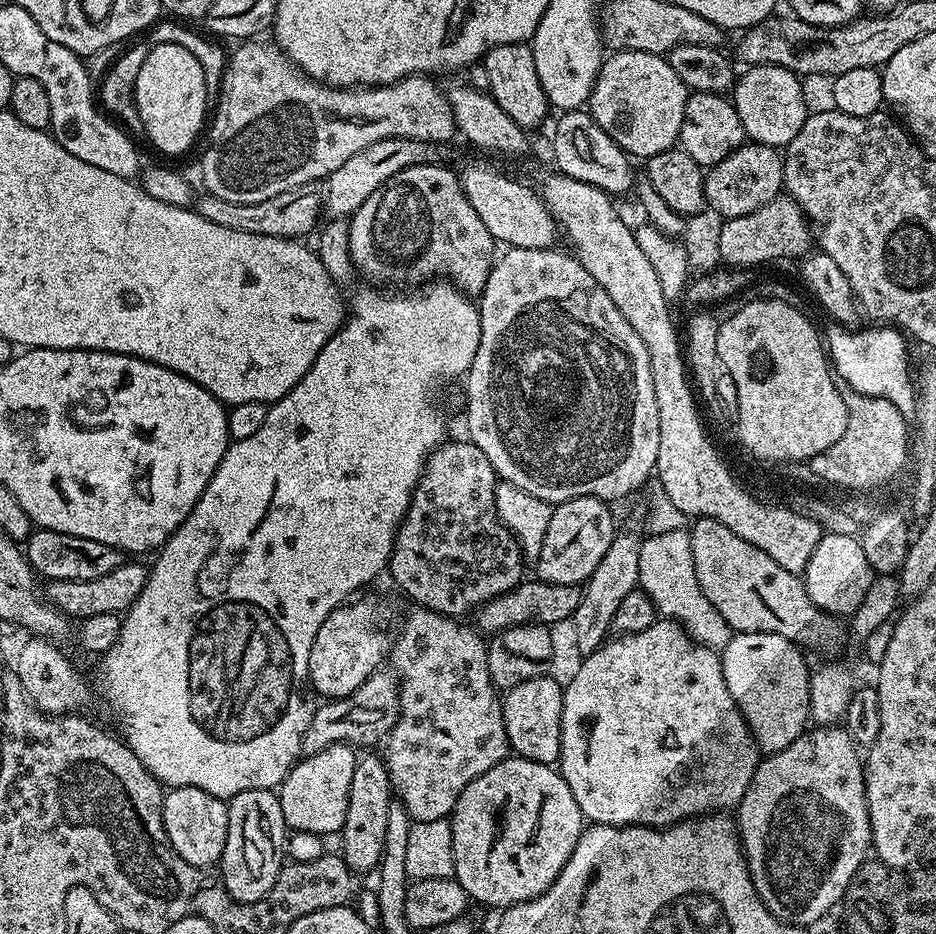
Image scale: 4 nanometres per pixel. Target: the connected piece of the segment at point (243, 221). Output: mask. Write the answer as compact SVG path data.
M316 182L303 184L294 190L274 194L274 198L266 198L266 202L226 202L226 198L204 194L198 205L198 211L202 218L218 226L226 226L230 230L243 230L246 234L304 238L312 227L315 229L321 223L322 188Z

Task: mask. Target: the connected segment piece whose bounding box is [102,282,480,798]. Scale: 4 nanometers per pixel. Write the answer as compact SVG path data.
M425 282L413 287L411 290L381 290L376 286L364 287L368 288L358 289L353 294L352 300L350 296L350 311L347 313L344 323L328 339L326 346L322 346L318 358L314 358L308 373L283 398L277 400L275 404L269 407L266 414L266 422L262 422L262 426L258 430L254 430L254 434L250 434L250 438L232 440L229 443L228 449L220 457L218 466L212 470L210 482L204 485L202 494L196 500L192 513L178 526L178 530L172 533L172 537L164 541L164 547L159 549L158 555L155 557L157 560L150 564L148 581L142 590L142 594L138 594L135 602L128 607L127 612L123 613L116 644L110 646L108 652L103 653L104 700L112 707L113 714L120 719L120 724L124 727L122 739L133 754L142 762L142 766L146 766L146 770L150 770L150 774L155 780L159 780L161 785L168 788L194 786L198 790L206 790L206 794L214 794L221 798L231 798L237 796L242 790L254 790L255 788L275 789L278 782L284 779L285 775L292 769L294 758L301 755L304 747L304 735L306 734L306 726L308 725L310 715L309 709L304 709L304 688L306 692L306 669L310 662L310 646L314 646L314 634L318 634L318 626L322 626L322 622L326 622L326 618L335 608L339 608L349 598L355 597L357 593L364 590L359 590L359 588L366 587L380 571L383 573L387 569L388 559L392 556L392 547L396 541L396 531L400 529L400 523L404 520L404 515L408 509L408 499L412 496L412 489L416 487L418 478L424 473L424 464L427 462L429 454L445 443L444 416L440 413L440 387L454 379L455 376L457 378L463 377L467 373L469 366L474 362L474 354L478 350L478 342L480 341L479 307L451 282Z

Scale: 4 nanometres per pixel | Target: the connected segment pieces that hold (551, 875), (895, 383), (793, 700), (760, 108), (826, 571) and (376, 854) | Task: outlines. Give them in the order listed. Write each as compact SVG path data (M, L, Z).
M515 754L509 755L502 762L498 762L498 766L486 770L486 774L474 778L474 782L470 782L470 786L466 786L466 790L462 790L456 803L456 809L451 814L450 823L452 825L452 871L454 879L462 886L462 890L466 890L469 901L476 903L477 900L478 903L485 904L488 908L496 908L495 910L512 908L516 904L533 900L542 895L552 885L554 878L558 878L558 874L562 874L562 866L566 866L570 854L574 854L574 846L578 846L578 838L586 827L582 810L578 810L578 802L574 802L574 794L570 794L570 786L566 786L566 782L561 778L559 771L553 765L530 762Z
M831 323L824 330L824 342L829 361L839 379L853 386L859 393L867 396L886 398L898 407L899 413L907 419L916 415L917 391L914 376L910 374L907 339L892 326L872 326L876 328L849 328Z
M737 632L728 639L728 645L720 652L722 674L730 694L740 706L744 721L765 753L771 754L790 746L806 730L808 714L808 678L810 664L804 661L801 649L792 640L773 632Z
M757 64L747 69L744 77L737 79L730 99L742 118L744 135L749 141L765 144L780 150L788 145L802 130L802 122L810 114L810 107L804 101L804 88L801 77L795 72L773 64Z
M825 531L806 562L802 579L814 606L837 618L848 618L858 610L858 606L862 606L862 598L866 598L866 590L870 590L872 585L874 571L861 541L855 535Z
M361 755L354 766L354 778L350 782L350 802L346 802L346 822L338 833L340 839L339 851L344 857L344 861L352 869L353 873L371 873L380 865L382 858L382 841L386 838L386 817L390 808L390 802L394 798L392 783L388 777L388 767L384 764L383 755L376 756Z

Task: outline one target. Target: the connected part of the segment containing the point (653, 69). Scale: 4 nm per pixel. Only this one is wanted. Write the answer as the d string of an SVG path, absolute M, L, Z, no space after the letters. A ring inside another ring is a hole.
M612 52L600 66L586 111L629 157L647 158L677 147L689 95L689 88L664 56Z

